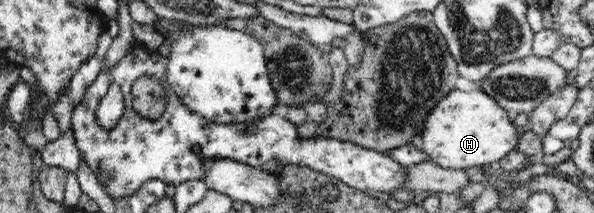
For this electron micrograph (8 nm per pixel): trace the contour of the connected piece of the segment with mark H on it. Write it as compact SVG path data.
M454 88L425 115L421 128L408 145L414 145L427 160L444 169L479 168L502 159L517 146L518 134L511 124L512 117L489 95L480 90L461 91Z

